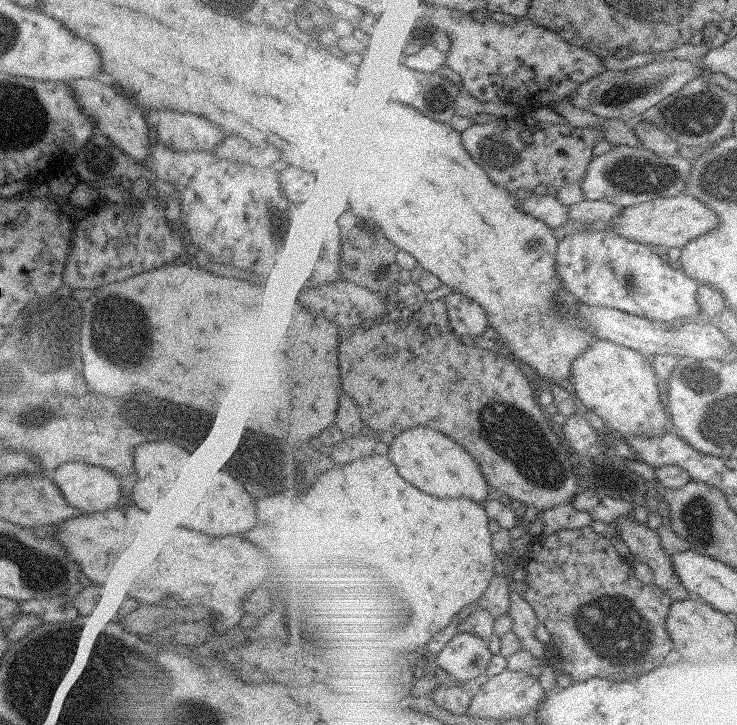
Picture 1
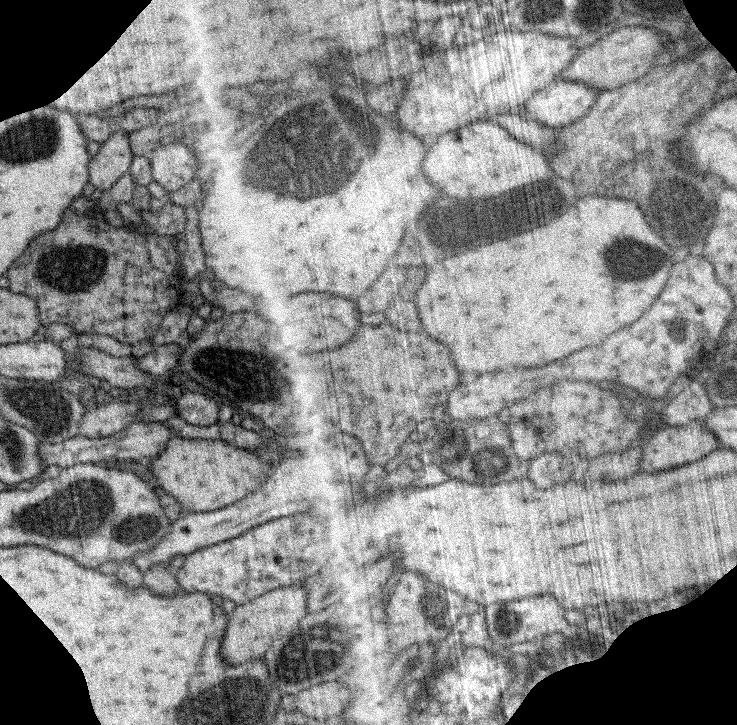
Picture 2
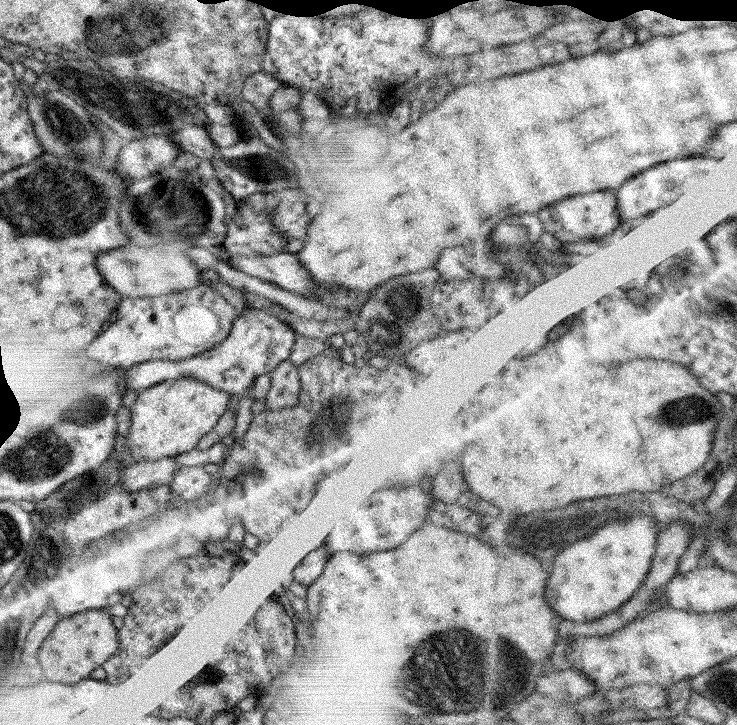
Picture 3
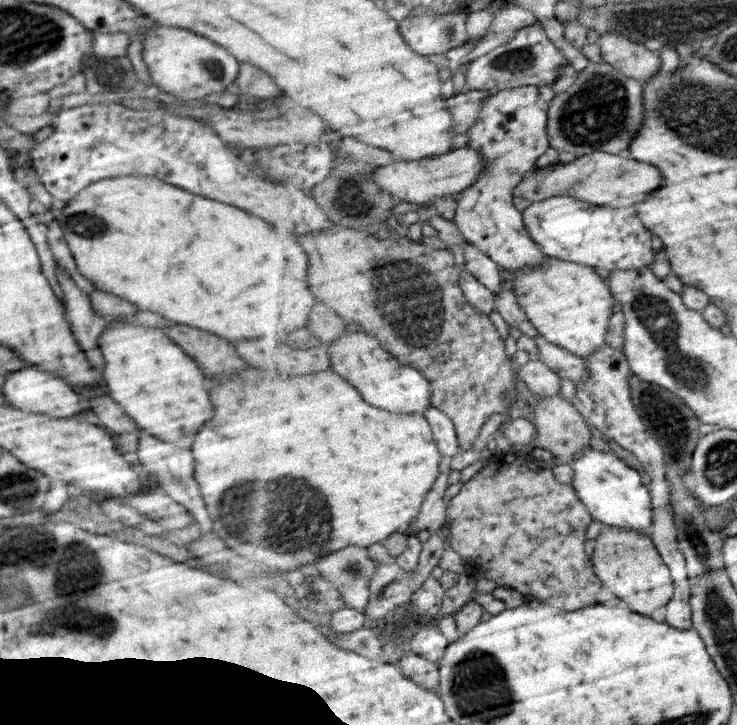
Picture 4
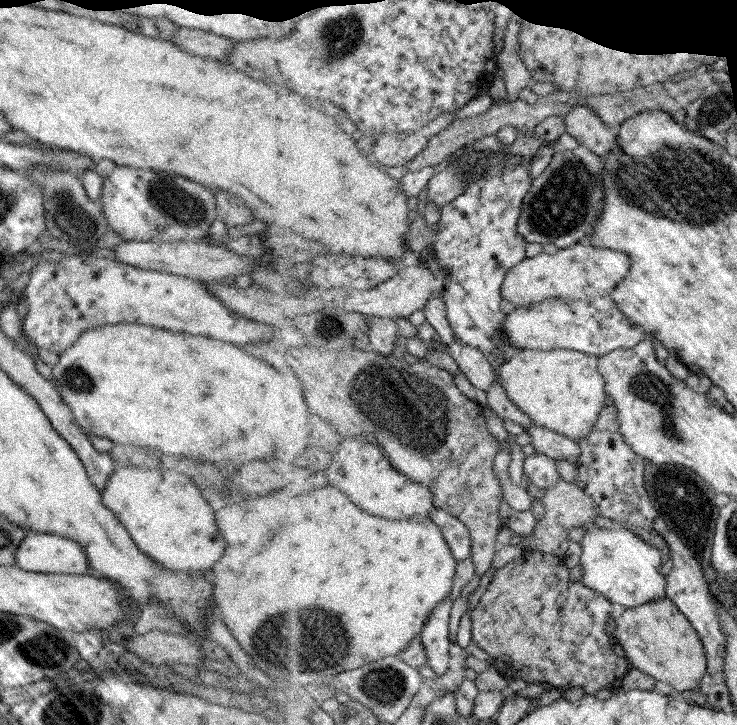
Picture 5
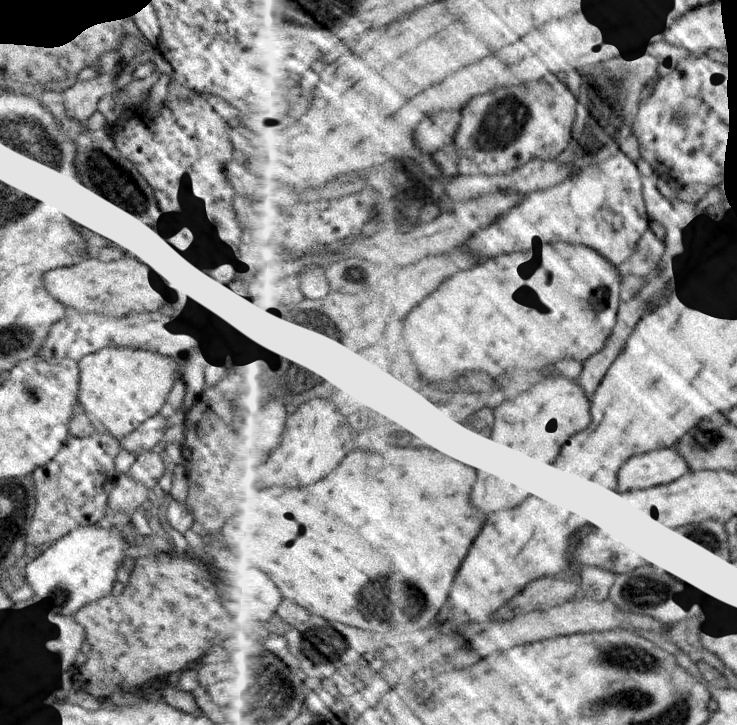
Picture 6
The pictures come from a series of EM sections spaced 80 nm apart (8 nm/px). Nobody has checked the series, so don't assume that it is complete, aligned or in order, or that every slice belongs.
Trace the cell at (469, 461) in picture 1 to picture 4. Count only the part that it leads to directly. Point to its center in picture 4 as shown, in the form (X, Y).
(382, 381)

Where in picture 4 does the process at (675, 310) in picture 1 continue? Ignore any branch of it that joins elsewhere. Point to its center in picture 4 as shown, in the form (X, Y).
(609, 240)

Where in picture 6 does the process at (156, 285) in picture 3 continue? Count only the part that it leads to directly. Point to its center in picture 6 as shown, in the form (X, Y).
(120, 288)

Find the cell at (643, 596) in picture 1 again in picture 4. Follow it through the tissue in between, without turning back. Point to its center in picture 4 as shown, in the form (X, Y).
(514, 524)

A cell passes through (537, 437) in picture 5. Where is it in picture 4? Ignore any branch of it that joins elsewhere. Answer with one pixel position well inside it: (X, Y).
(569, 366)

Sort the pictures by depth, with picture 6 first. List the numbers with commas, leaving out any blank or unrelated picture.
6, 5, 4, 3, 2, 1

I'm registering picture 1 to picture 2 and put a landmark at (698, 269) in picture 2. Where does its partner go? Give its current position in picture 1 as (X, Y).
(63, 274)

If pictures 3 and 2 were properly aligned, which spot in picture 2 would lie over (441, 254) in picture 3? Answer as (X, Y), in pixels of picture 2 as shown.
(545, 481)

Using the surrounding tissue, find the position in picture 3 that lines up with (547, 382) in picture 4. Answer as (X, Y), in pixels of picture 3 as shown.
(193, 484)

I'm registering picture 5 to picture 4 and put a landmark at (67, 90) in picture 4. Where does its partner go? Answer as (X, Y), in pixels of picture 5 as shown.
(48, 250)

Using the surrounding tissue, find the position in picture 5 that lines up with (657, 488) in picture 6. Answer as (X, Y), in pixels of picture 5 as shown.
(40, 575)

